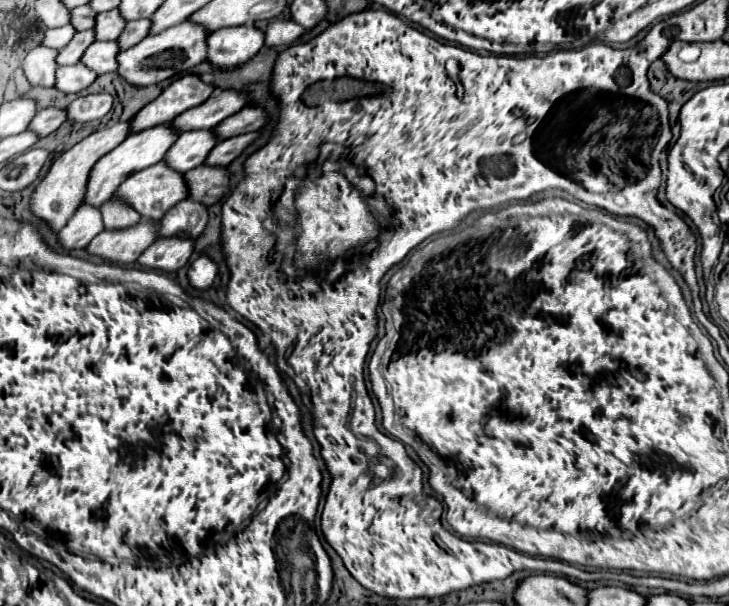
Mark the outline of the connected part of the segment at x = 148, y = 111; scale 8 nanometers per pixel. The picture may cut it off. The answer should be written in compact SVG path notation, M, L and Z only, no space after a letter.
M196 73L176 79L160 93L158 99L154 99L136 113L136 131L144 131L148 127L176 119L184 111L204 103L212 95L212 91L214 85L204 83L202 77Z

